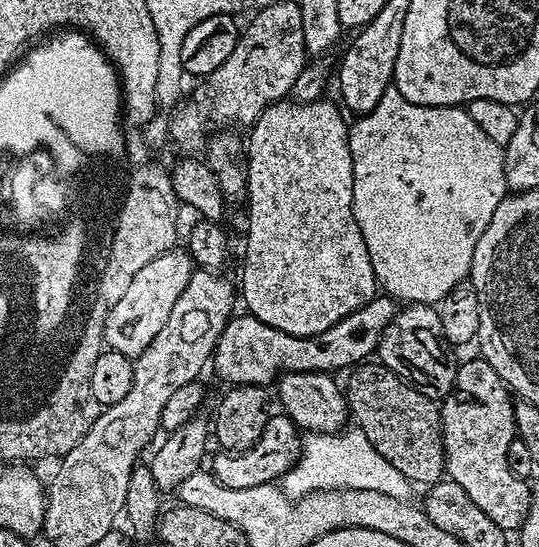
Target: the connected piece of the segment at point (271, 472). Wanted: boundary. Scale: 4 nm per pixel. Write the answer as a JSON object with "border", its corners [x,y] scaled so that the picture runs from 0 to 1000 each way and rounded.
{"border":[[[529,757],[503,759],[497,779],[490,779],[490,793],[466,819],[451,826],[406,824],[397,841],[393,861],[399,874],[416,888],[430,888],[430,896],[460,896],[460,888],[482,888],[521,879],[531,865],[545,857],[560,835],[564,810],[562,792]]]}

